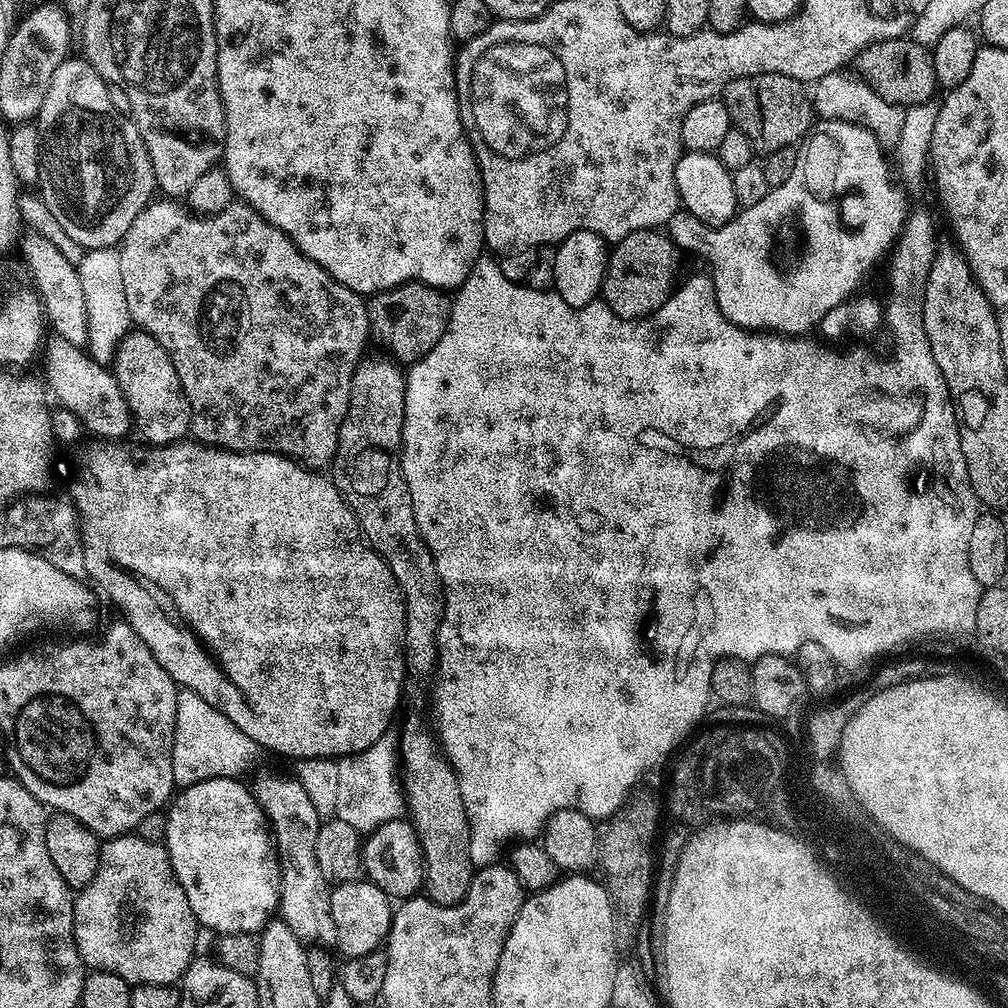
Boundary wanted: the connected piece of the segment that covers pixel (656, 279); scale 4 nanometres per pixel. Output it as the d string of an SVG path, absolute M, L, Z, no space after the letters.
M660 230L635 232L626 238L615 241L615 243L611 245L608 254L606 274L600 287L604 303L610 306L610 310L615 316L623 320L640 320L644 316L658 311L658 309L668 301L668 297L671 296L674 291L672 274L676 270L676 263L680 260L679 255L681 256L681 253L678 251L676 245L673 244L672 239Z

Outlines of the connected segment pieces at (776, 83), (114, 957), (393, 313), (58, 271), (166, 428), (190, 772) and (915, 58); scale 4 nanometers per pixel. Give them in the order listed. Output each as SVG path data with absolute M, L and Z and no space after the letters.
M767 72L732 80L725 86L722 99L726 110L730 110L733 125L750 138L757 153L767 154L799 145L812 131L814 109L809 93L801 81L786 74Z
M135 834L113 836L100 846L100 861L94 878L81 889L72 906L72 933L85 969L118 974L130 985L175 985L197 955L196 915L190 910L190 898L174 874L170 854L164 844L146 842Z
M409 282L396 288L378 292L367 301L368 327L371 335L385 344L391 355L401 365L411 366L430 354L438 346L438 338L446 334L446 326L452 313L452 296L443 288L431 288L429 284Z
M33 230L25 231L18 240L23 263L30 273L31 281L43 302L43 311L47 323L57 337L77 346L87 345L88 322L85 295L82 290L82 278L79 277L77 265L54 246L50 239Z
M132 330L125 336L116 352L114 375L132 411L135 431L145 436L152 446L163 446L183 441L192 426L192 408L178 382L178 370L170 362L170 354L158 346L152 336Z
M187 690L177 691L176 721L174 722L174 742L172 761L174 762L174 782L180 788L206 782L214 778L240 778L252 759L258 755L254 741L246 738L222 710L210 706L206 698Z
M911 38L899 40L883 40L872 44L857 54L854 61L859 75L874 91L882 94L886 102L907 106L909 104L926 104L938 92L934 62L929 45L920 44Z

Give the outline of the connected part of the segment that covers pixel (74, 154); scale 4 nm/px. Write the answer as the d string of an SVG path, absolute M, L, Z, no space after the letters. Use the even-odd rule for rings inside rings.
M66 59L54 70L46 98L42 98L40 114L34 121L40 131L38 195L58 225L84 250L119 245L126 230L130 230L130 222L142 214L157 191L154 166L142 134L138 134L131 115L119 112L114 102L110 102L108 85L87 60Z

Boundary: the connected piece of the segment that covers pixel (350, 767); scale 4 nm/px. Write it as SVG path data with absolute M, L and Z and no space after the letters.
M380 744L370 746L356 756L345 756L338 763L338 806L335 819L367 834L382 822L399 820L405 815L405 800L398 783L398 756L395 751L380 752Z

